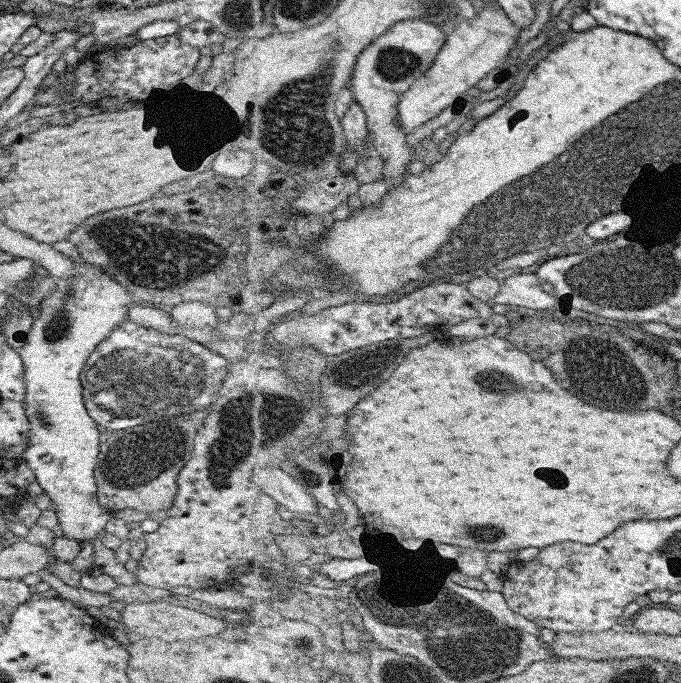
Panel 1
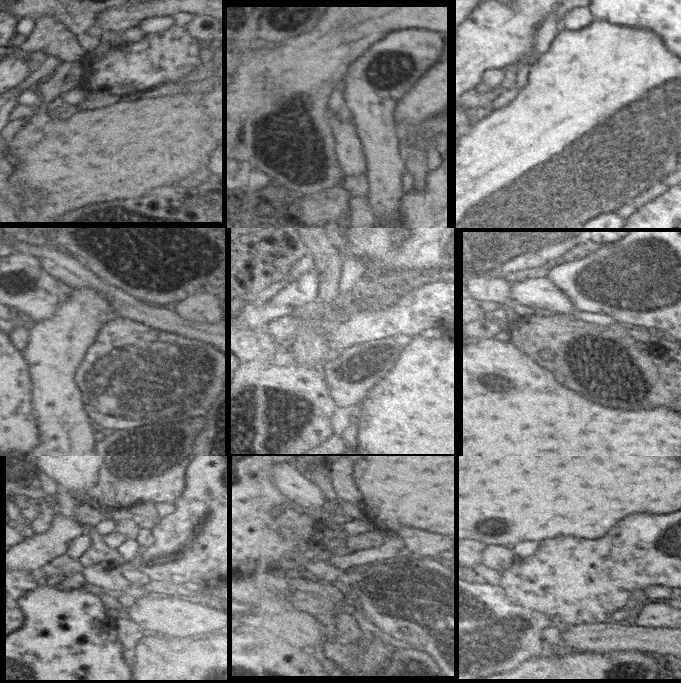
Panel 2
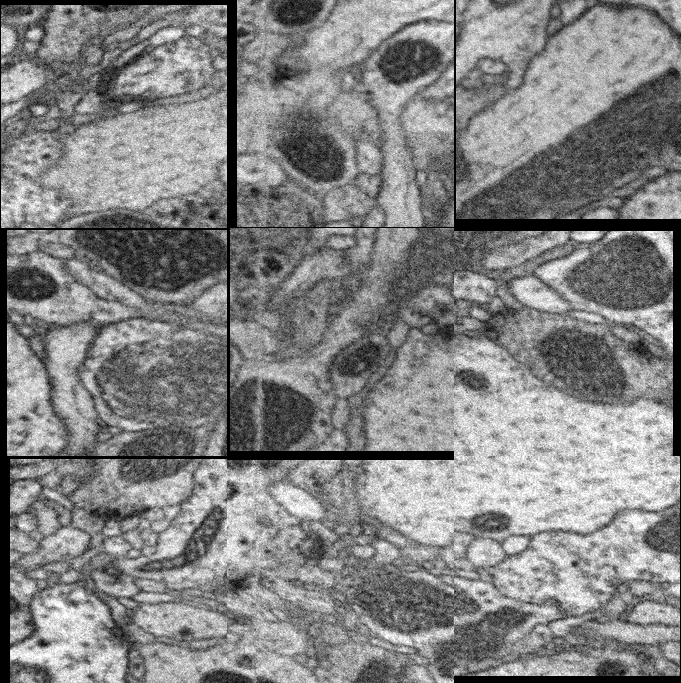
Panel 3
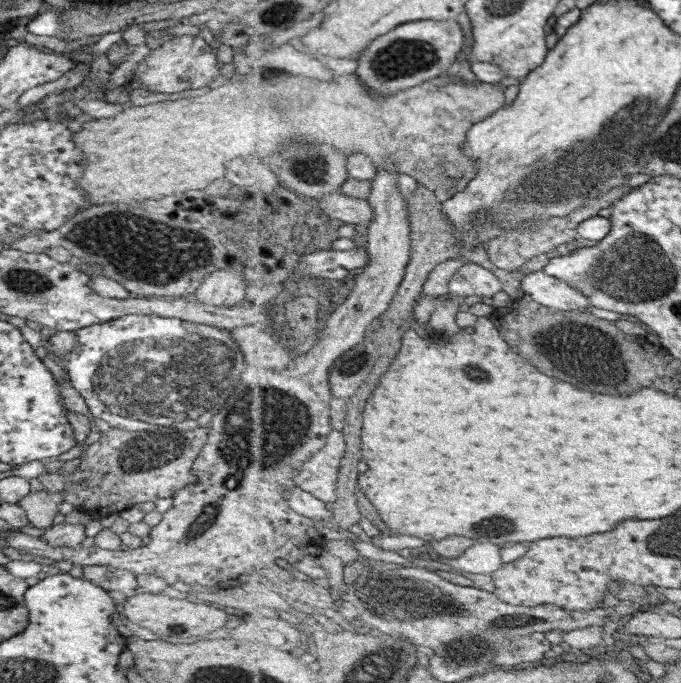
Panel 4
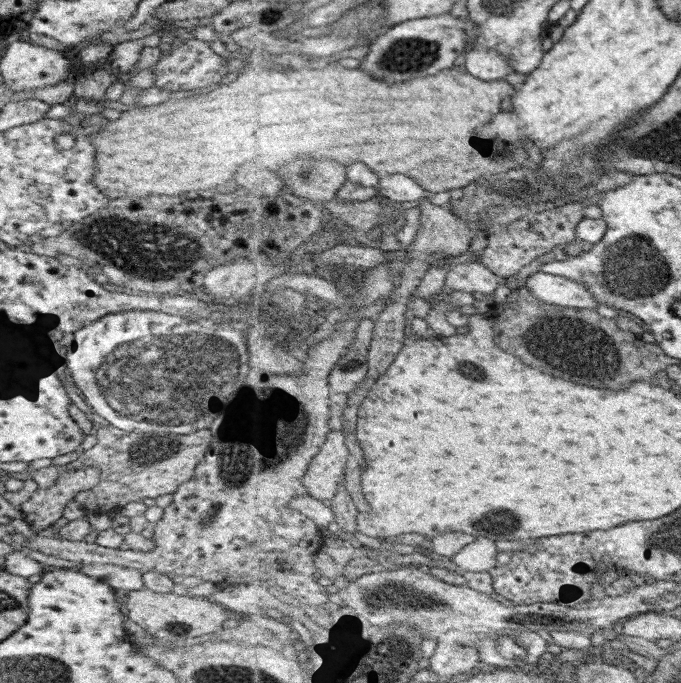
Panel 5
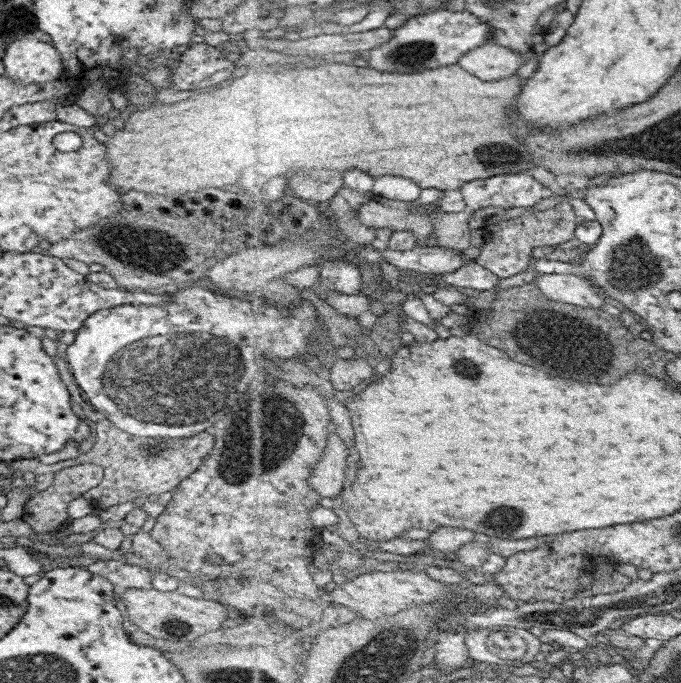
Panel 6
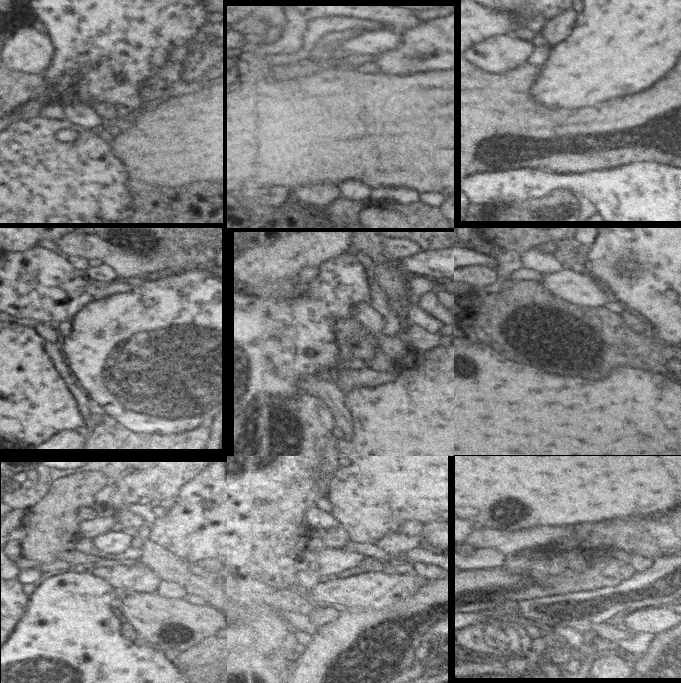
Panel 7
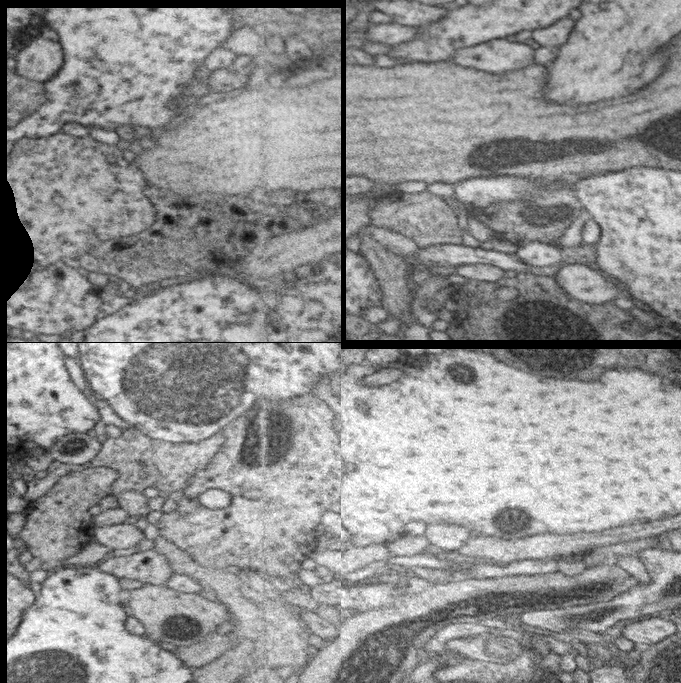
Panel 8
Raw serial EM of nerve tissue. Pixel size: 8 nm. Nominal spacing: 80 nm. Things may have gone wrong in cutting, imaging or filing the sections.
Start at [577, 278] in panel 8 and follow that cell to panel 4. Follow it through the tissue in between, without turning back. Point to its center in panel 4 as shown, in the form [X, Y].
[549, 291]

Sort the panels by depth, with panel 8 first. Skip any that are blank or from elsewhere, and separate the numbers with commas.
8, 7, 6, 5, 4, 3, 2, 1

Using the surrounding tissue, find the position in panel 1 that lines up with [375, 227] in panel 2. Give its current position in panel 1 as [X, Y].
[382, 220]

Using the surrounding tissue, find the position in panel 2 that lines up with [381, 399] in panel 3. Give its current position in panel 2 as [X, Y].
[382, 401]

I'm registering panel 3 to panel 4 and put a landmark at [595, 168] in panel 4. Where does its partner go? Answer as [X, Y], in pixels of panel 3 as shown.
[596, 159]

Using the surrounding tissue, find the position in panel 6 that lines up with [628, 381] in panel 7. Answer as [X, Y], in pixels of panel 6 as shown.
[629, 382]

